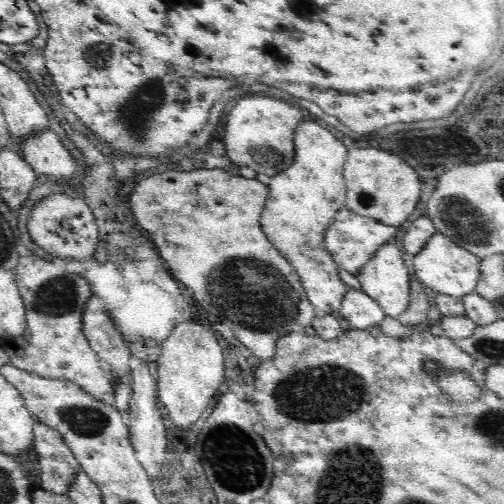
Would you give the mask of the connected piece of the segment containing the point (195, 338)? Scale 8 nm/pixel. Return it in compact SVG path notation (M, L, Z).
M178 322L171 330L170 336L164 340L160 358L157 360L157 381L159 402L169 413L171 421L178 428L188 428L188 424L196 422L206 409L224 380L226 358L222 347L210 330L192 322Z

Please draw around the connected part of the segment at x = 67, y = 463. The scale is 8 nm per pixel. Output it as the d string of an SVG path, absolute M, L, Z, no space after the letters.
M35 422L33 448L38 453L40 488L54 494L67 494L80 464L58 430Z

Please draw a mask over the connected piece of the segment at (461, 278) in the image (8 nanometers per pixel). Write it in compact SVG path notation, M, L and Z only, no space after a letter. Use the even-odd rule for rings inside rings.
M440 231L433 234L424 248L415 254L413 266L416 278L424 282L428 288L432 288L434 292L454 298L462 298L477 292L477 282L481 277L481 258L458 246Z

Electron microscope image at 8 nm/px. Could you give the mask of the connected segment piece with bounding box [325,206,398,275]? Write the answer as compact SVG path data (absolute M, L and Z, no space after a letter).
M342 207L337 213L335 222L326 231L325 247L331 252L334 262L340 269L357 275L359 270L377 253L377 250L396 236L398 226L388 226L369 217L361 216Z

